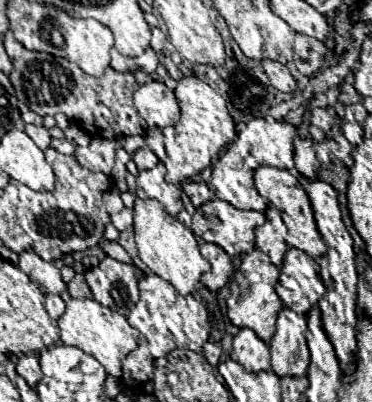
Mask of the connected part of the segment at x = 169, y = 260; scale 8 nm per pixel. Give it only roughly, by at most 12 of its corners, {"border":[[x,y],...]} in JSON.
{"border":[[135,199],[139,259],[179,293],[211,269],[189,227]]}

